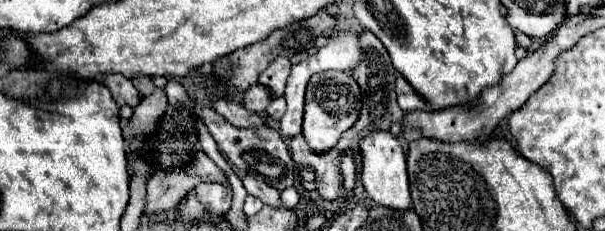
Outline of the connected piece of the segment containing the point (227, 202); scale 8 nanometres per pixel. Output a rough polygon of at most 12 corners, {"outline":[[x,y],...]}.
{"outline":[[199,183],[193,189],[205,215],[231,209],[231,187]]}

